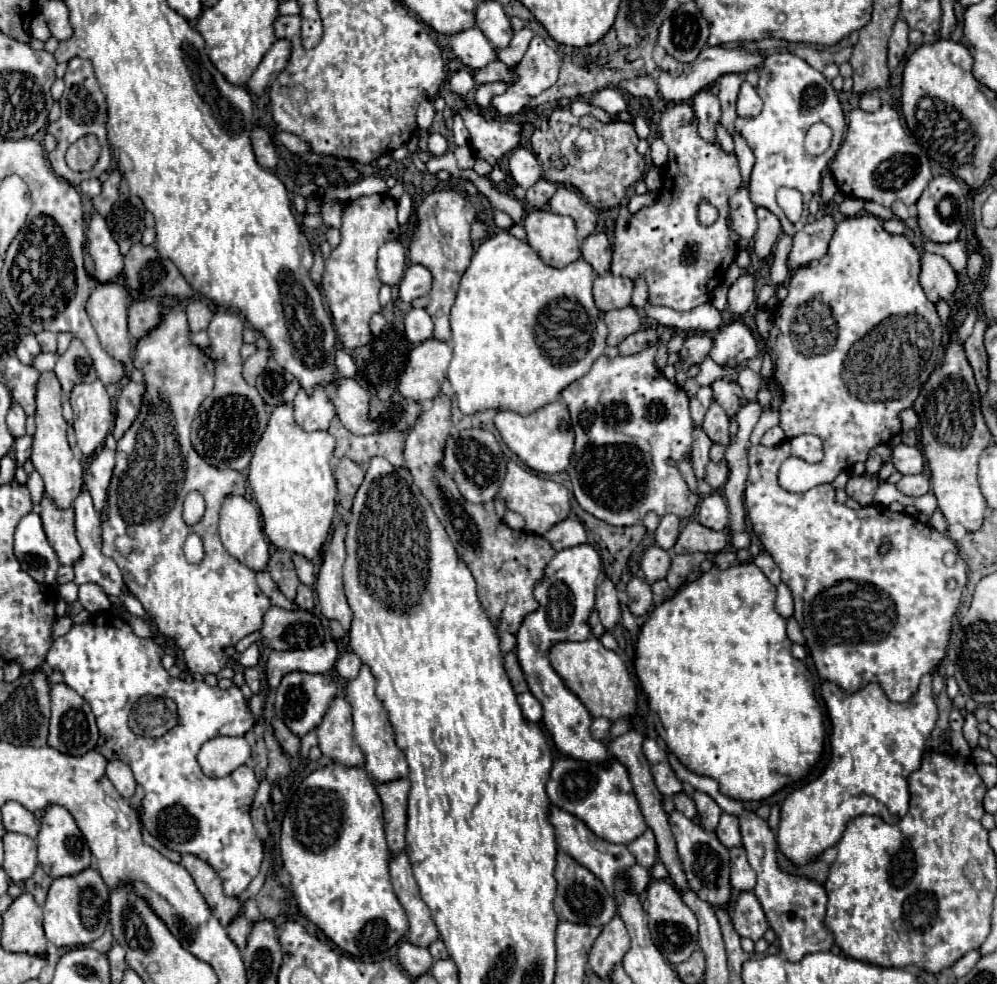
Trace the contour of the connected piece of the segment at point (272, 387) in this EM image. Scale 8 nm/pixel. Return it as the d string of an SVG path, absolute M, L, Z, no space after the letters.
M269 356L267 368L257 378L257 390L263 396L267 406L279 406L283 402L291 402L299 390L299 382L293 374L283 370L273 356Z

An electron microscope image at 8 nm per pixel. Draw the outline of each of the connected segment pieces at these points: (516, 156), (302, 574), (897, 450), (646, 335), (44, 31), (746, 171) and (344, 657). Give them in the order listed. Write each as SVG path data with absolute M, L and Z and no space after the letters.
M517 148L509 156L509 174L521 188L531 188L543 174L543 168L533 152L527 148Z
M293 554L293 564L295 564L295 570L297 570L297 576L303 584L307 586L313 586L315 584L315 566L311 564L311 560L307 560L305 556L301 554Z
M907 444L895 446L891 462L901 474L919 474L919 472L923 472L923 454L917 446L907 446Z
M651 328L639 330L639 332L631 334L631 336L627 336L627 338L619 344L619 352L621 352L621 356L639 354L639 352L643 352L649 344L657 344L657 342L659 342L659 340L657 340L655 330L651 330Z
M37 14L37 16L33 18L33 22L31 22L31 34L33 34L33 38L37 38L37 40L41 40L41 42L45 42L45 40L51 38L49 28L47 28L47 22L45 22L45 18L43 18L41 14Z
M735 132L733 136L735 136L733 142L735 142L735 154L737 154L737 158L739 158L741 174L743 174L745 182L747 182L747 180L749 180L749 174L751 174L751 168L753 168L753 162L755 162L755 156L751 154L751 150L749 150L745 138L743 138L739 132Z
M343 652L343 654L337 658L335 670L337 670L337 674L343 676L345 680L351 680L351 678L355 678L355 674L359 674L359 666L361 666L361 660L357 658L355 652Z

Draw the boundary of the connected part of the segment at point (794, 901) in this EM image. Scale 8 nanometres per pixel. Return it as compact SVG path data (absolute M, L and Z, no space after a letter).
M669 754L669 762L679 778L679 782L683 784L683 792L685 794L693 794L695 790L703 790L705 794L709 794L723 812L729 814L737 814L739 822L741 822L741 836L743 836L743 848L747 850L747 860L751 864L751 868L757 874L757 886L755 886L755 896L761 902L761 908L769 920L769 928L775 932L779 946L781 946L781 954L785 954L787 960L791 962L799 962L803 956L813 954L813 952L829 952L831 946L835 944L833 932L823 924L825 920L825 906L827 906L827 892L823 888L823 884L819 884L817 880L809 878L809 876L801 876L801 874L789 874L779 866L777 860L777 838L775 838L775 830L771 830L771 826L767 824L765 818L757 816L751 810L745 810L741 806L741 802L725 796L719 792L717 782L713 778L705 778L705 776L697 776L691 770L687 770L673 754Z

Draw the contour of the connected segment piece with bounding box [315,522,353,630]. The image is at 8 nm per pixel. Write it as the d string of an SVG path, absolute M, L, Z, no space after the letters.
M339 522L323 552L323 562L317 574L315 588L323 616L339 620L343 630L349 630L353 612L343 592L343 562L347 558L345 534L347 534L347 524Z

